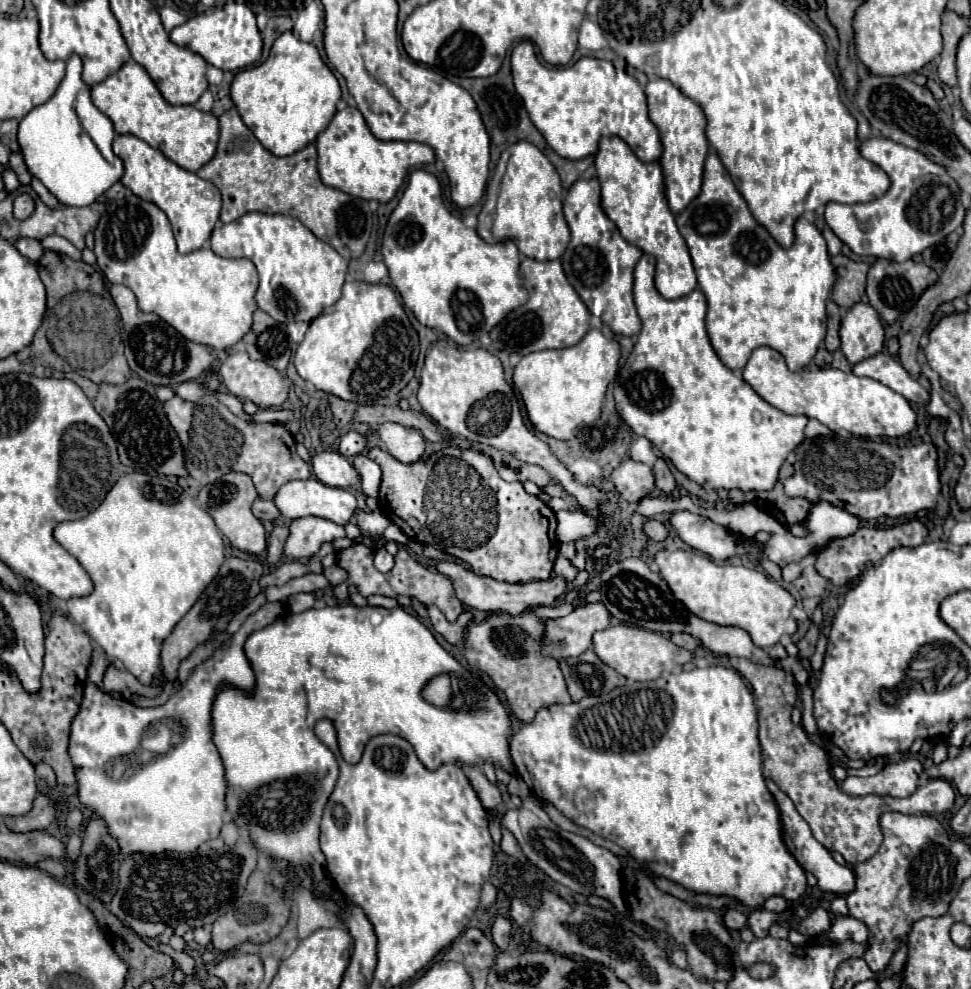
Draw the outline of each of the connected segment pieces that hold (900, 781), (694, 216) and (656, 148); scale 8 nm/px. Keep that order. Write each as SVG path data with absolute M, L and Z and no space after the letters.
M908 756L901 760L886 764L879 774L869 778L849 776L841 788L849 796L865 796L865 794L879 794L879 796L911 796L919 786L919 775L923 765L916 757Z
M715 152L707 156L699 196L675 220L689 246L697 286L707 298L705 324L719 360L729 370L741 372L755 348L769 346L783 354L787 368L801 370L807 366L825 338L825 300L835 282L821 232L799 218L793 246L781 248L755 222Z
M529 40L519 42L513 52L511 52L511 74L513 74L513 84L519 96L523 98L523 104L527 108L527 114L531 122L539 128L547 144L563 158L571 160L581 160L589 154L597 152L597 142L601 136L619 136L623 138L629 148L635 152L635 156L643 162L655 162L661 156L661 142L659 142L659 132L651 124L647 116L647 102L645 102L645 92L639 86L635 78L631 78L625 71L617 72L613 64L607 60L597 60L597 58L581 58L573 66L563 66L563 68L545 68L533 50L533 44Z

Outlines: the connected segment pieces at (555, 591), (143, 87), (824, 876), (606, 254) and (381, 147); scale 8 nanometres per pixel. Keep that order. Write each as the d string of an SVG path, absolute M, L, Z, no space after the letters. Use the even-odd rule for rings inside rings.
M437 562L435 569L441 574L449 576L453 580L457 598L471 610L483 610L483 612L507 612L511 616L519 616L523 610L535 608L535 606L551 606L561 594L567 592L567 582L555 576L555 580L545 580L545 582L527 582L527 584L507 584L507 582L497 582L487 576L477 576L473 572L467 572L465 568L453 564L453 562Z
M133 60L123 64L115 74L91 88L93 104L113 122L117 134L133 134L145 140L151 148L157 148L177 166L197 172L207 164L217 146L219 124L211 112L201 112L195 106L171 106L145 68Z
M767 780L767 788L771 790L771 794L775 796L775 802L777 802L777 806L779 806L781 824L783 824L783 842L785 842L785 846L789 848L789 852L795 856L795 860L797 860L807 872L811 872L811 874L817 878L817 884L819 884L821 890L825 890L825 892L835 892L835 894L849 894L849 892L855 888L855 876L853 876L851 868L837 864L837 862L833 860L831 852L829 852L823 844L819 844L819 842L813 838L813 834L811 834L811 830L809 830L809 824L799 816L799 812L795 810L791 798L789 798L785 792L781 792L779 786L777 786L773 780Z
M595 178L577 180L567 192L563 214L571 230L571 242L561 262L569 284L581 296L591 314L599 316L615 334L633 336L641 330L641 320L633 304L633 268L641 258L641 250L621 238L617 226L603 214L599 200L599 182ZM597 300L601 300L599 308L595 308Z
M349 106L335 112L329 126L317 136L317 152L317 168L323 184L343 190L349 196L377 202L389 202L411 168L435 162L433 150L425 144L377 140L367 128L361 112Z

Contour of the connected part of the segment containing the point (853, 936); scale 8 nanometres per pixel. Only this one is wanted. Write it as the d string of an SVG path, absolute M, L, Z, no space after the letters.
M835 916L833 918L833 924L831 924L831 932L829 934L823 934L831 940L855 940L857 944L869 944L871 936L869 936L869 928L861 922L861 920L855 920L851 916Z

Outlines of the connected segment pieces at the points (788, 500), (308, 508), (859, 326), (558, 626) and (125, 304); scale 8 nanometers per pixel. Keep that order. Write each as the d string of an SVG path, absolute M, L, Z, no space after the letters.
M785 462L781 466L779 480L777 480L777 484L771 490L767 490L767 492L741 492L741 490L731 490L729 492L729 500L733 504L751 502L757 508L763 508L765 512L769 512L771 516L775 516L775 520L779 520L783 526L803 524L805 518L807 518L807 512L811 508L811 502L807 498L791 498L791 496L785 494L783 480L789 478L791 474L793 474L793 466L789 462Z
M309 478L309 480L291 480L287 484L283 484L279 488L279 492L273 496L273 502L279 510L281 516L285 518L303 518L303 516L317 516L317 518L325 518L325 520L331 520L339 526L347 524L351 518L353 518L353 512L355 512L355 496L349 492L349 490L341 490L341 488L333 488L333 486L327 486L323 482L319 482L317 478Z
M865 302L853 304L847 310L847 314L843 316L843 324L839 326L839 336L841 352L851 364L879 354L885 342L881 318L871 308L871 304Z
M581 604L563 618L547 618L541 636L543 656L569 658L579 656L591 646L591 636L609 626L607 608L597 604Z
M111 284L109 288L113 302L119 308L121 322L123 322L123 344L125 344L125 358L129 368L141 376L143 380L155 386L177 386L185 380L199 378L203 372L213 368L213 358L209 348L185 340L175 328L163 322L157 314L143 314L137 308L135 294L123 284Z

